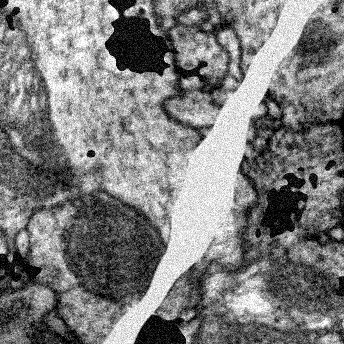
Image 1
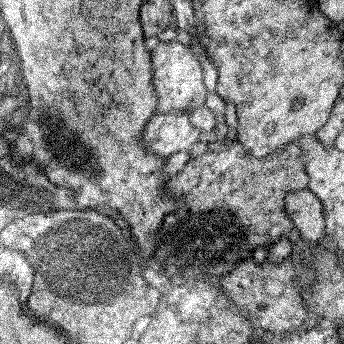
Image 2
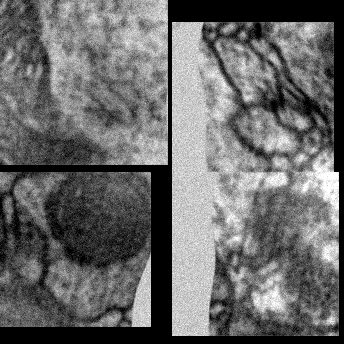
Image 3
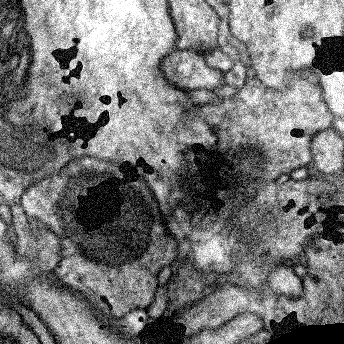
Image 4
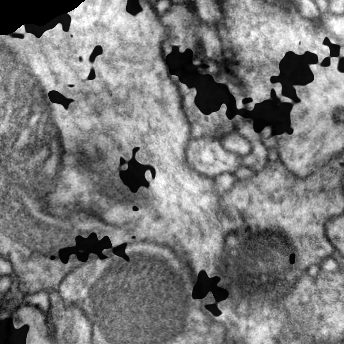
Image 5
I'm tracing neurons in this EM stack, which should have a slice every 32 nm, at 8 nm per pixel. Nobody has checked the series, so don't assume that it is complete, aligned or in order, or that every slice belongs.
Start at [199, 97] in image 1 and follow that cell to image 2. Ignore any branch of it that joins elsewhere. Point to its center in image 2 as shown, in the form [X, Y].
[166, 134]

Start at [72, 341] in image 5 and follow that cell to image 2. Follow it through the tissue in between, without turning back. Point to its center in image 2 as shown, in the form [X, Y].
[9, 260]

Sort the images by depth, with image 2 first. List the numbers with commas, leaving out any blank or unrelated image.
2, 5, 4, 3, 1

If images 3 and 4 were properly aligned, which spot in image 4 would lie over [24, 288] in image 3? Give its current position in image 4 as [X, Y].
[34, 277]

